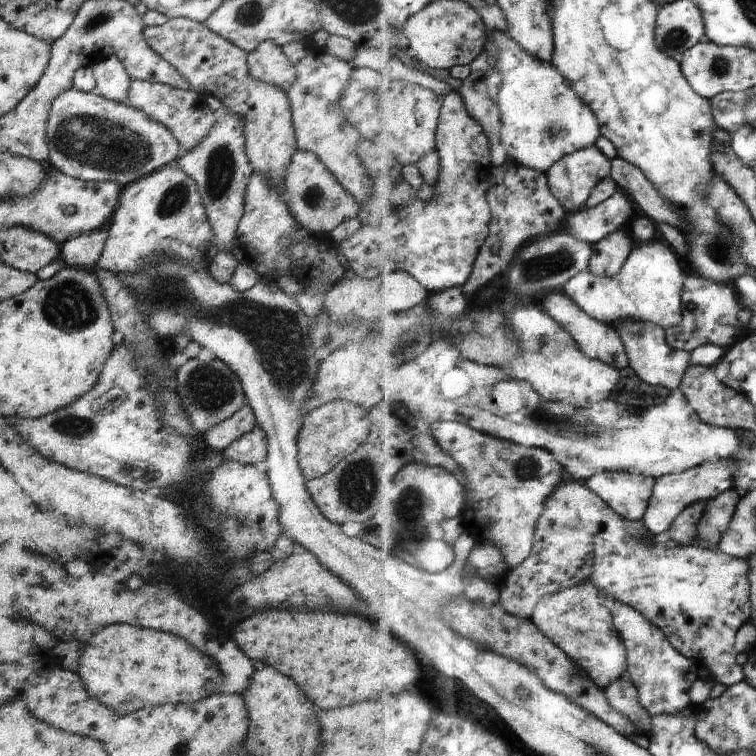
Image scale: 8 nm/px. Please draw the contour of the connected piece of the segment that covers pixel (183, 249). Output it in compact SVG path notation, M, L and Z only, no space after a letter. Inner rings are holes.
M176 163L126 186L108 227L108 238L96 266L116 274L132 274L142 268L144 259L162 256L207 270L218 252L198 186Z

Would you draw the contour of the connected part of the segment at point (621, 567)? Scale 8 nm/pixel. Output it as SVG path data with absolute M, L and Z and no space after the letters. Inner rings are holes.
M567 476L550 498L545 516L538 521L534 552L520 566L513 567L501 581L501 601L507 611L531 619L534 610L538 610L549 594L561 593L591 580L597 582L612 601L621 600L645 614L650 622L666 632L669 641L682 654L710 668L720 683L730 687L747 680L745 666L738 663L740 652L736 651L736 636L746 622L752 621L750 573L753 565L750 559L698 546L694 542L664 545L649 542L649 538L654 538L654 534L646 522L626 520L588 484Z

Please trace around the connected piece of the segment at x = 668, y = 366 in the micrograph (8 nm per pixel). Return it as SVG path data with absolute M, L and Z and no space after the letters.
M642 320L626 321L616 325L616 328L622 334L622 338L625 339L626 348L628 348L630 356L630 364L632 364L631 367L637 370L638 376L642 380L673 390L681 388L686 373L693 365L693 352L671 346L667 329L654 324L654 322L642 322Z

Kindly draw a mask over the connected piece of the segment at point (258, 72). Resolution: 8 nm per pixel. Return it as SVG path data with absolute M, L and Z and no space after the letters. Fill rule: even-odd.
M271 40L262 42L254 52L248 53L248 70L252 78L278 86L286 92L296 80L293 63L284 55L282 47Z

